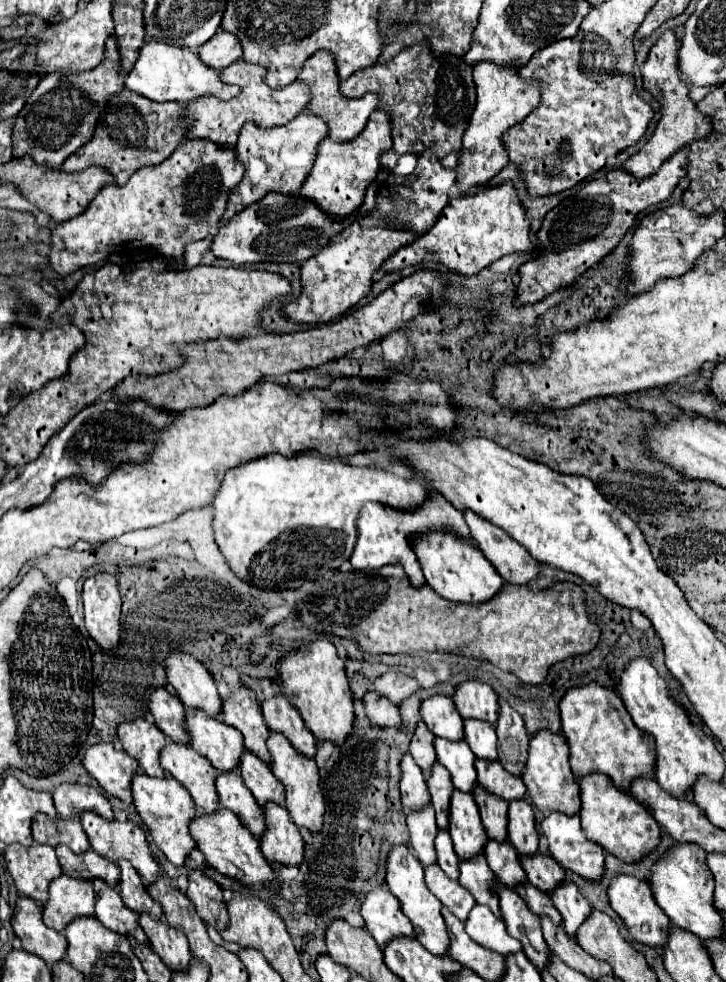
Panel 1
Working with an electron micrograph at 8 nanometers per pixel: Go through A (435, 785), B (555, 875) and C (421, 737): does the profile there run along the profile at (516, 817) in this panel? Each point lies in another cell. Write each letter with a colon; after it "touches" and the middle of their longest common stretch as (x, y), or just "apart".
A: apart
B: touches (528, 853)
C: apart

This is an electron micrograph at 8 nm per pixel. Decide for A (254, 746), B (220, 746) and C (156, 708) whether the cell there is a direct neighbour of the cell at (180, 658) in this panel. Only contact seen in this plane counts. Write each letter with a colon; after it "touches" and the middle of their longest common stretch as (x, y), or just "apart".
A: touches (220, 707)
B: touches (203, 710)
C: touches (181, 701)

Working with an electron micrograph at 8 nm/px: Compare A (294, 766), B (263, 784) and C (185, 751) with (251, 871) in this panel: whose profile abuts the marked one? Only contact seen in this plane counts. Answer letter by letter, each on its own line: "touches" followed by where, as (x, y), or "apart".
A: apart
B: apart
C: touches (209, 812)

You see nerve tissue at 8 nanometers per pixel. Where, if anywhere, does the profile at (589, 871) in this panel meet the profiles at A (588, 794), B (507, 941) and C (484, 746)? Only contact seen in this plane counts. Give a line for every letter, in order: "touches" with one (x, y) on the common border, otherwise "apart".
A: touches (587, 837)
B: apart
C: apart

